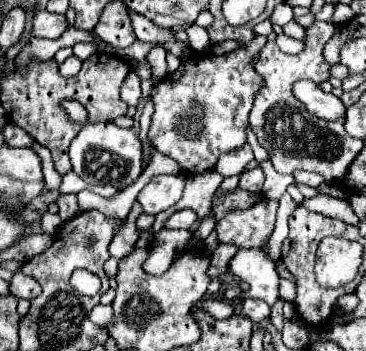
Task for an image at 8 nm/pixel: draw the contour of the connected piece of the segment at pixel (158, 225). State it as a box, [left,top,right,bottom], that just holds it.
[151,169,225,239]

